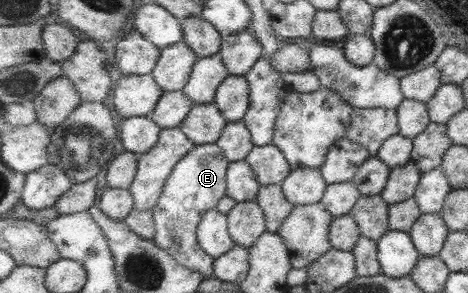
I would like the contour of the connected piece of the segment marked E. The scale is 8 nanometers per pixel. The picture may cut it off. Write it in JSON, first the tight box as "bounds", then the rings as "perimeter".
{"bounds":[154,143,230,277],"perimeter":[[[216,143],[195,145],[195,147],[177,165],[175,165],[157,208],[154,209],[155,229],[157,237],[155,243],[167,250],[181,265],[201,272],[205,277],[214,275],[216,258],[207,253],[199,245],[198,225],[203,216],[227,196],[228,169],[230,161],[227,159],[222,146]]]}

